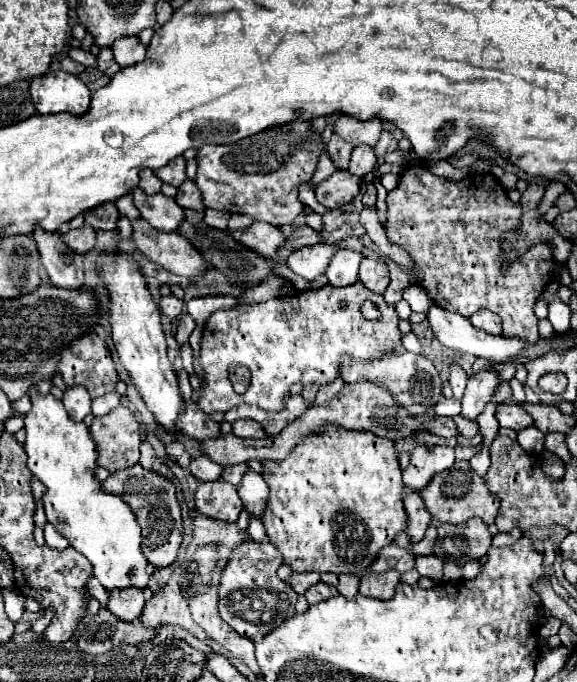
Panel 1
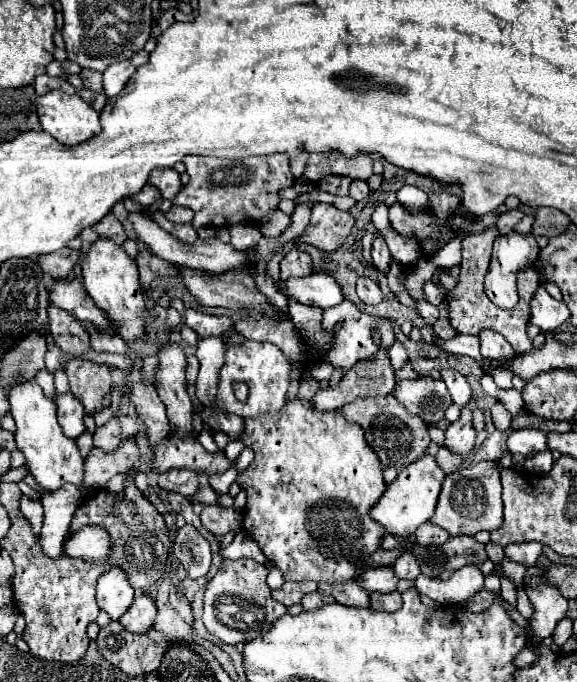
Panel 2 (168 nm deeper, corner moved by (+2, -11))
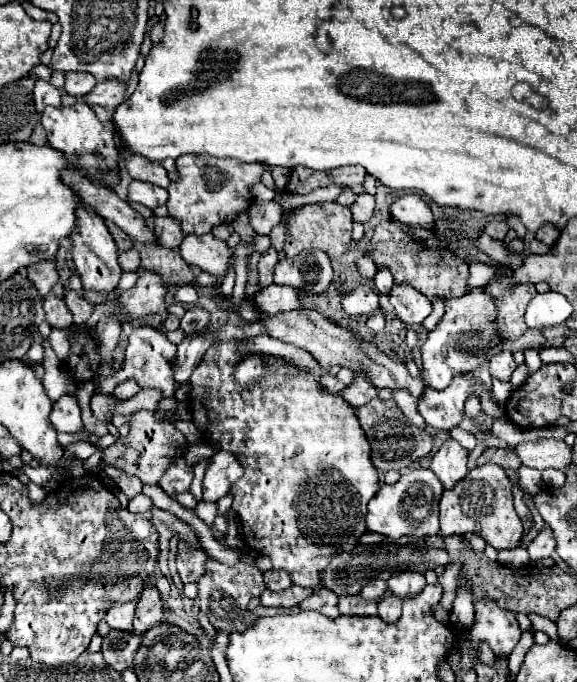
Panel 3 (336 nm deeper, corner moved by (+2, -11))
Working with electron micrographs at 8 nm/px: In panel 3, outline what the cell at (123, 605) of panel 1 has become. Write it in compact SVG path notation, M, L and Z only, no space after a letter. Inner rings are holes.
M146 586L140 594L140 600L136 602L136 620L134 620L134 632L144 634L152 626L164 620L164 604L160 598L158 588Z

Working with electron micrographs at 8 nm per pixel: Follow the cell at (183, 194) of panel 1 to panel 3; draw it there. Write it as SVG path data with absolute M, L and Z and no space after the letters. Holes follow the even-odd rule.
M170 216L154 220L154 236L162 248L170 248L170 250L178 248L182 244L182 238L184 238L178 222L172 220Z

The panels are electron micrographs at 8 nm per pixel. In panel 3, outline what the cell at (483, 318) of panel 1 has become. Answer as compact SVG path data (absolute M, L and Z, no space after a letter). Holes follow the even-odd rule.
M498 352L490 356L490 376L502 382L510 382L512 372L516 370L516 362L512 358L512 352Z

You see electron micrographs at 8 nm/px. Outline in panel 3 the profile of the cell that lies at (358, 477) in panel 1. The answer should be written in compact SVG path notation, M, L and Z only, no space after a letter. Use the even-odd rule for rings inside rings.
M230 340L230 342L218 342L214 344L202 358L200 366L192 372L190 376L190 404L192 404L192 420L196 424L196 428L202 432L202 440L218 446L218 450L226 450L230 454L234 454L240 462L240 466L244 468L244 476L240 480L236 480L232 484L232 488L228 490L228 494L234 498L232 502L232 510L240 516L240 528L242 528L242 538L244 542L256 550L258 554L264 554L272 560L272 566L276 570L286 570L292 576L292 582L298 586L306 586L306 588L314 588L320 586L320 572L328 566L330 556L336 556L336 552L344 552L350 550L358 544L358 538L364 534L366 530L366 504L370 502L370 498L378 492L378 470L372 466L370 460L370 444L360 428L360 422L354 414L354 408L350 408L350 404L346 404L346 400L342 400L342 396L334 396L330 392L326 392L320 382L316 380L314 374L302 372L298 370L298 374L290 376L288 374L288 366L286 360L280 356L272 356L272 360L278 360L278 368L270 368L270 372L266 372L266 380L262 380L262 384L250 384L250 388L238 388L238 384L234 384L234 364L238 364L238 360L242 360L242 356L246 356L248 352L240 352L240 342L238 340Z

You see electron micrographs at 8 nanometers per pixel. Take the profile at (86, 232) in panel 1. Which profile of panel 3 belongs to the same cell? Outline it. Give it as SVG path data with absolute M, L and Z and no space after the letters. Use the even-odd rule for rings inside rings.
M44 260L28 266L28 278L30 282L38 288L38 294L44 298L52 286L58 282L58 272L56 272L56 262L54 260Z

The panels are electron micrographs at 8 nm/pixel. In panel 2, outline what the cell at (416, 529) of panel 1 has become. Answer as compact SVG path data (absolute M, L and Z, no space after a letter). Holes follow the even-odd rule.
M408 548L402 550L402 554L394 562L394 572L398 578L416 580L416 576L420 574L420 568L418 568L418 558L414 556L412 550L408 550Z

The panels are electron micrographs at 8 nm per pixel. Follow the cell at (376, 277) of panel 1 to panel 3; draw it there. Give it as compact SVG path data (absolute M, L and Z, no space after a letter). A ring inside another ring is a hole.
M358 286L352 294L342 298L342 306L348 314L372 314L378 310L378 294L372 286Z

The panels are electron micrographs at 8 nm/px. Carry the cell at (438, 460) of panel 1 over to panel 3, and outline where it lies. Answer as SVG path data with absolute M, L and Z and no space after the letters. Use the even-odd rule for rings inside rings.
M418 468L406 472L396 484L380 486L380 492L370 500L366 514L366 530L382 534L386 538L426 538L440 532L438 528L438 502L444 488L432 470Z

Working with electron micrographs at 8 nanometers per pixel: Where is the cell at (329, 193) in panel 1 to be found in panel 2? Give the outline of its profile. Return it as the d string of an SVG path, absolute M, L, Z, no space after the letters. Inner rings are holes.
M318 202L312 206L312 218L300 240L320 250L338 248L354 228L354 216L346 210L338 210L334 204Z

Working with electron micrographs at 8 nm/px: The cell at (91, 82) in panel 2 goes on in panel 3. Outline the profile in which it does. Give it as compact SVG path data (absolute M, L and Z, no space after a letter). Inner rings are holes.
M68 72L66 74L66 82L64 82L64 92L70 96L86 96L96 84L96 78L90 74L78 74L78 72Z

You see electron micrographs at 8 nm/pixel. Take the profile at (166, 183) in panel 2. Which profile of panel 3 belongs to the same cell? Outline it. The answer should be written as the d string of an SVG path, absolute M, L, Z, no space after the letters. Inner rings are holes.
M122 146L122 160L124 160L124 168L130 172L134 180L142 180L142 182L168 188L170 178L160 162L146 160L144 156L134 156L132 152L126 152L126 146Z

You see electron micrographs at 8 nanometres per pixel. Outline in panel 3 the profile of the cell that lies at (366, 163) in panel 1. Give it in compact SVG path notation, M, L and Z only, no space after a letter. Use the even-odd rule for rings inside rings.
M360 194L358 200L350 206L350 212L352 212L354 222L360 222L360 224L368 222L372 218L372 214L374 214L374 196Z

